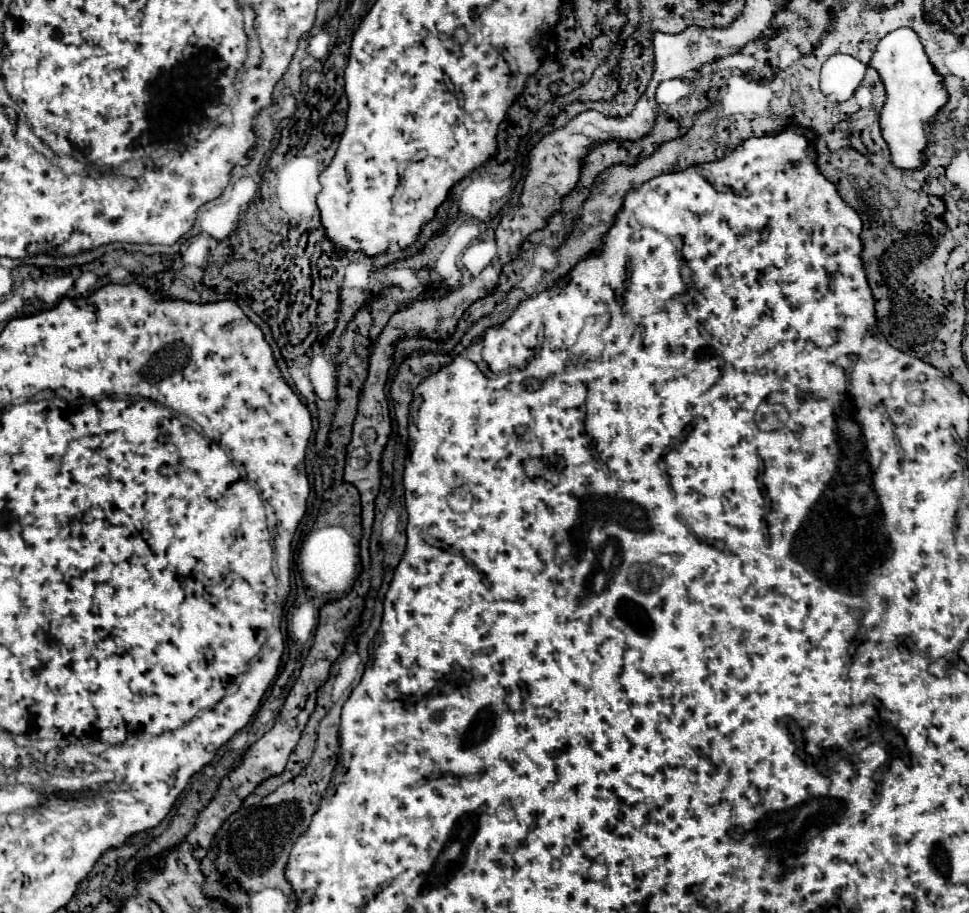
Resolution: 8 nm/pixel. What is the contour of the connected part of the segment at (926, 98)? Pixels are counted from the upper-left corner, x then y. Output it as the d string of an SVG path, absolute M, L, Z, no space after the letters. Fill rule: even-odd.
M901 27L887 33L877 43L877 49L869 61L869 67L871 65L895 65L895 67L875 67L887 93L885 105L879 113L879 121L881 121L881 133L891 151L891 163L903 171L921 169L923 165L927 165L925 151L929 147L929 129L937 113L949 101L949 91L943 83L943 77L931 65L919 35L909 27Z

